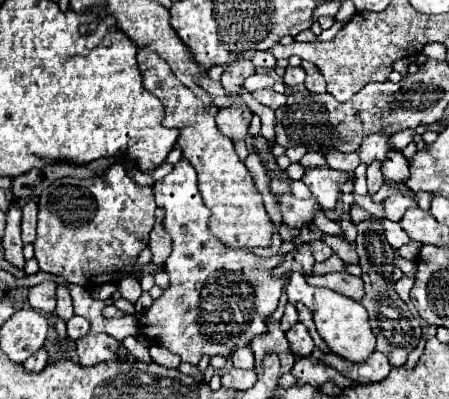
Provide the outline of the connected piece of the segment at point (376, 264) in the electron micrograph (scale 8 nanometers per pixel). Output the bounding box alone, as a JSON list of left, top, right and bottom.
[355,218,421,366]

